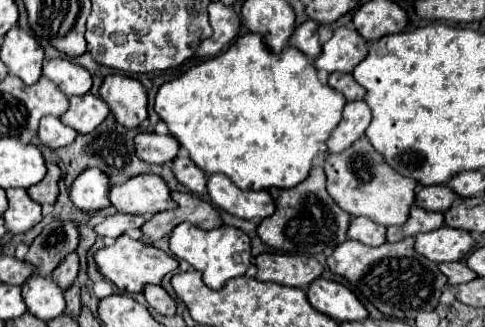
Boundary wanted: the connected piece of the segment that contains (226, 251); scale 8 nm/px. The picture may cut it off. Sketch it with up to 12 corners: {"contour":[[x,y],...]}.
{"contour":[[235,226],[171,230],[169,248],[211,290],[243,276],[251,240]]}

